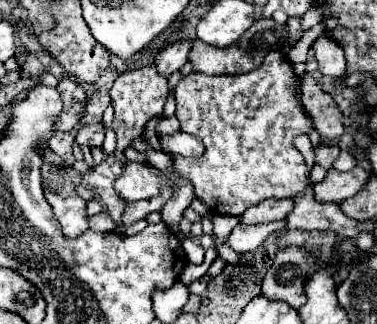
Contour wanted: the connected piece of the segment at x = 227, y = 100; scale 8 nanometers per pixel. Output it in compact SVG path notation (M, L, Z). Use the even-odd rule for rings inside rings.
M279 50L267 54L263 64L247 74L207 76L201 72L191 72L183 76L175 86L175 100L177 100L175 116L181 124L181 132L199 138L205 146L205 152L193 158L169 154L173 160L173 174L157 170L149 164L125 162L123 174L115 180L115 190L119 190L119 194L123 194L127 202L135 202L159 196L163 182L167 182L167 186L175 192L177 178L183 178L191 182L195 198L207 204L211 214L229 214L229 216L241 216L249 206L259 204L263 198L293 198L297 194L303 194L311 184L309 168L301 152L293 146L293 140L301 134L311 134L313 122L307 110L303 110L303 104L295 88L297 88L297 76L293 72L293 64Z

